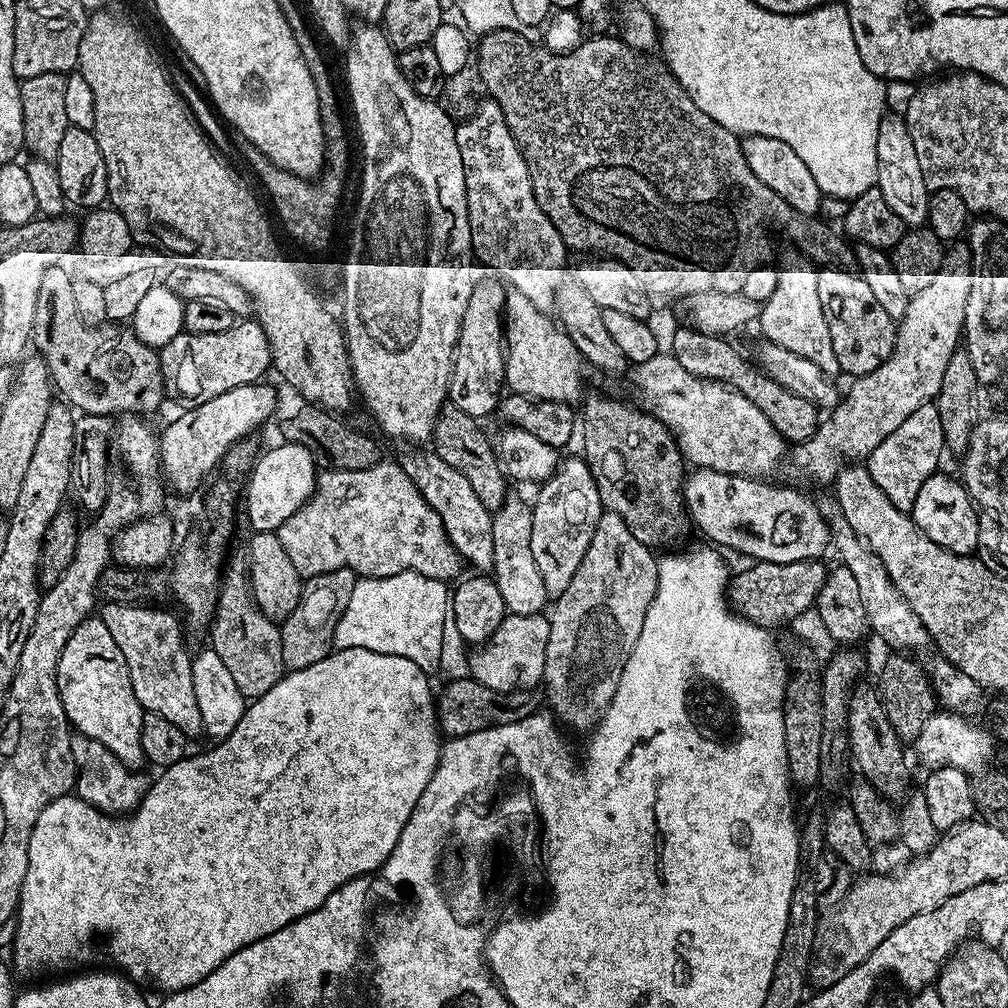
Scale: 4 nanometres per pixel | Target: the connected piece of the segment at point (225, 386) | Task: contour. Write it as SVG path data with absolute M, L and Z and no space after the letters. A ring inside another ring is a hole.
M244 318L233 323L230 330L218 334L194 334L180 332L165 348L159 349L160 365L164 375L164 390L169 401L181 400L184 406L195 406L202 402L210 402L210 398L218 398L218 394L226 394L226 390L234 390L243 384L254 384L261 379L264 371L272 368L272 351L270 342L255 319Z

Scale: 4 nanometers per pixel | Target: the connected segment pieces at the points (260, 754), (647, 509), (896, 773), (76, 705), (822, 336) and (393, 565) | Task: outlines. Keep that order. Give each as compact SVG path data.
M336 648L329 652L326 658L322 658L322 662L314 662L314 666L306 666L297 672L288 672L283 675L272 689L267 690L266 694L253 699L244 709L242 722L238 722L238 726L234 726L234 730L225 740L221 740L215 746L212 746L216 748L210 749L209 752L200 752L197 756L189 754L183 760L174 762L169 768L163 769L159 773L161 776L157 775L153 779L146 798L142 798L142 802L134 812L127 813L123 818L109 816L106 812L100 812L75 794L63 796L47 804L42 810L42 814L38 814L38 822L34 822L34 834L30 834L30 862L26 865L26 882L22 882L20 907L17 908L14 917L16 941L12 944L12 956L10 955L11 967L17 973L20 971L24 976L40 976L43 972L56 972L52 974L60 974L68 970L63 970L63 968L70 967L75 960L80 964L84 964L80 966L88 966L91 965L88 963L91 962L92 955L108 956L109 962L112 963L109 965L123 970L129 980L133 982L152 980L154 987L161 988L161 993L177 992L202 982L202 978L206 978L206 974L213 972L223 960L230 958L238 950L242 950L246 946L250 946L254 942L258 942L278 930L282 930L287 924L293 924L298 918L302 918L306 914L313 912L314 909L320 908L326 902L326 898L330 898L330 894L334 894L334 890L338 890L346 882L353 880L354 877L366 876L370 872L377 872L386 862L386 858L390 858L394 846L398 846L398 838L402 834L402 826L406 826L414 806L418 806L418 798L422 798L422 790L426 790L426 782L430 782L430 778L434 778L434 770L441 759L442 733L436 718L434 692L432 696L432 688L428 685L428 680L430 680L429 673L423 672L418 666L414 666L414 662L410 662L410 658L398 658L394 654L378 654L374 650L362 650L361 648Z
M585 395L582 400L584 404L584 452L583 459L588 462L588 469L594 474L594 482L598 486L598 494L600 495L600 503L607 511L618 514L622 518L622 522L626 522L626 526L630 530L630 534L634 534L634 538L638 538L638 542L649 546L657 546L656 544L672 544L684 532L684 527L689 527L690 517L684 507L684 482L686 479L686 461L680 451L680 447L676 445L676 437L669 432L666 425L663 424L651 411L644 410L642 412L638 408L631 408L628 404L623 404L620 400L615 400L612 396L591 396Z
M863 686L857 687L848 703L848 746L851 759L864 776L882 795L893 802L900 802L908 796L913 787L908 777L908 760L904 757L905 745L894 730L890 718L884 713L883 703L875 691Z
M103 619L84 620L74 634L70 634L62 658L58 658L56 681L66 718L79 735L102 742L102 746L106 746L106 750L115 754L128 768L136 770L145 763L142 750L145 711L138 698L134 698L126 658L122 658L118 642L110 638L110 630L106 630Z
M792 264L777 271L778 286L774 286L774 294L770 294L761 307L758 329L767 343L782 346L790 350L790 354L810 358L825 376L836 378L841 371L838 354L834 354L834 342L830 342L830 326L826 326L826 314L822 314L822 301L818 298L818 271L804 264Z
M388 458L381 459L379 464L366 470L329 468L321 471L317 475L316 489L313 490L311 498L297 512L290 514L290 518L282 522L275 534L286 549L290 562L294 562L294 570L298 570L301 578L343 568L349 568L360 578L382 578L403 572L417 572L435 580L452 582L461 575L462 559L444 533L442 518L438 518L426 498L422 498L403 467L399 463L391 464Z

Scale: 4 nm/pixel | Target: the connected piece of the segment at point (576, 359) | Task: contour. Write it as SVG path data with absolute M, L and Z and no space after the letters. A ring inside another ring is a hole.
M510 286L505 289L504 309L504 378L507 389L515 395L534 397L535 400L575 405L586 392L586 361L567 332L547 313L538 310L534 302L517 288Z

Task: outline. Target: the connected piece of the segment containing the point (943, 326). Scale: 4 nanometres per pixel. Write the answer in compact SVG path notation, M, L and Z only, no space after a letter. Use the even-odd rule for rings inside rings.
M963 247L956 248L947 253L944 267L934 274L934 278L923 290L911 293L911 300L906 306L905 316L898 321L896 329L896 341L892 356L878 366L878 370L870 370L870 374L857 376L851 381L848 392L843 395L842 401L827 413L826 418L821 419L816 433L808 440L801 440L791 449L790 464L797 468L808 480L816 484L831 485L836 475L846 462L863 461L873 452L880 443L914 410L918 410L924 404L935 401L938 390L942 390L942 373L946 371L946 365L954 355L957 348L961 347L964 334L964 319L966 318L966 298L970 298L970 282L972 281L972 270L970 267L970 256Z

